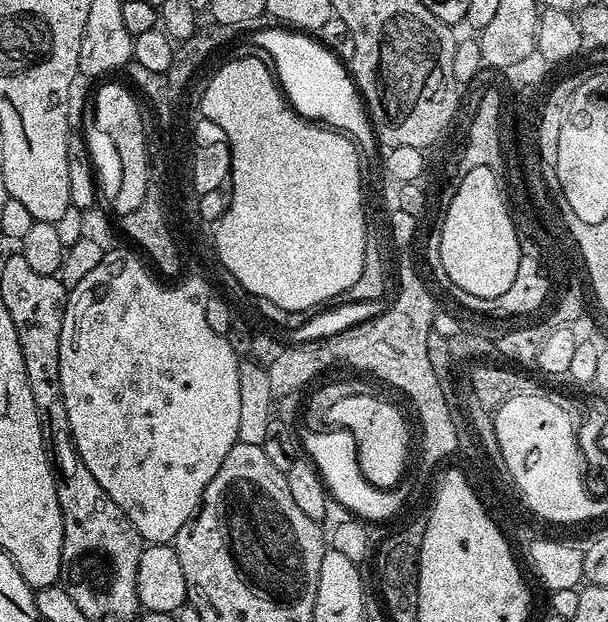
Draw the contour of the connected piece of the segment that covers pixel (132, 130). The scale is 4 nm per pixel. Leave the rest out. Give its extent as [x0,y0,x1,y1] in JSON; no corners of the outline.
[91,83,148,217]

